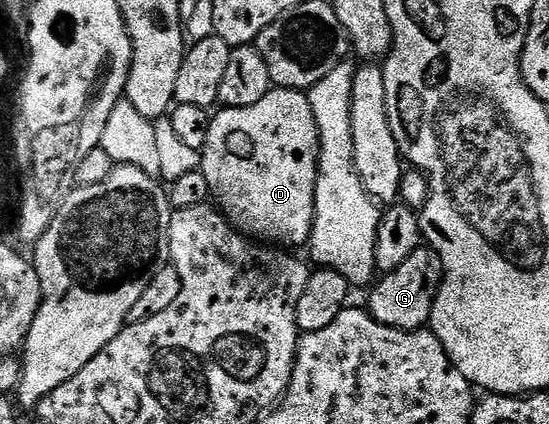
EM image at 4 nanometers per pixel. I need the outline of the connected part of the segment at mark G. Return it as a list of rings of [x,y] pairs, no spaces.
[[[420,246],[409,254],[409,258],[405,258],[405,262],[401,262],[401,266],[397,266],[397,270],[386,273],[382,279],[370,289],[369,311],[373,319],[394,328],[422,329],[430,321],[435,295],[443,282],[443,264],[437,253],[432,252],[430,247]]]

